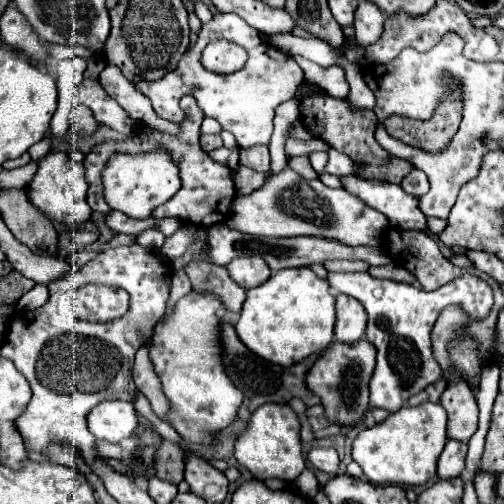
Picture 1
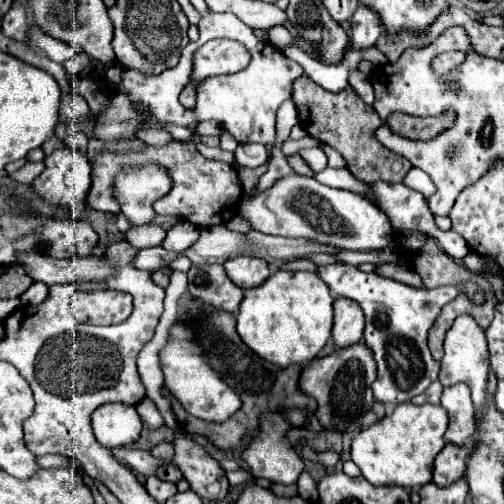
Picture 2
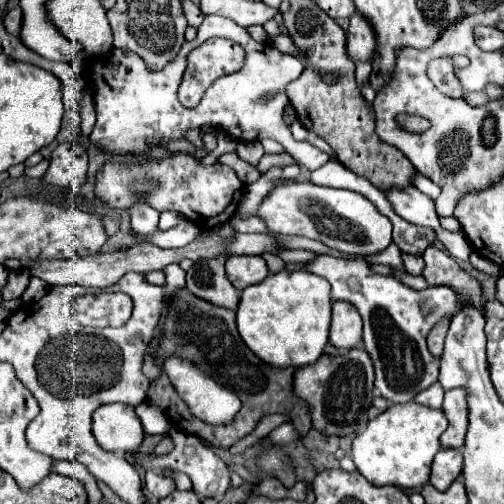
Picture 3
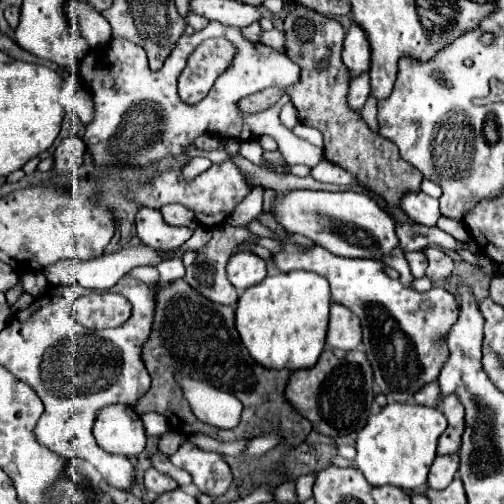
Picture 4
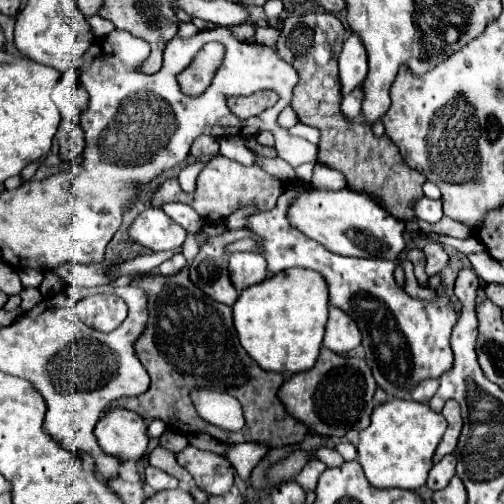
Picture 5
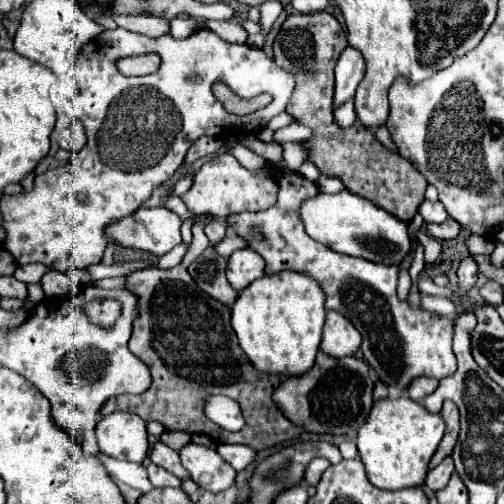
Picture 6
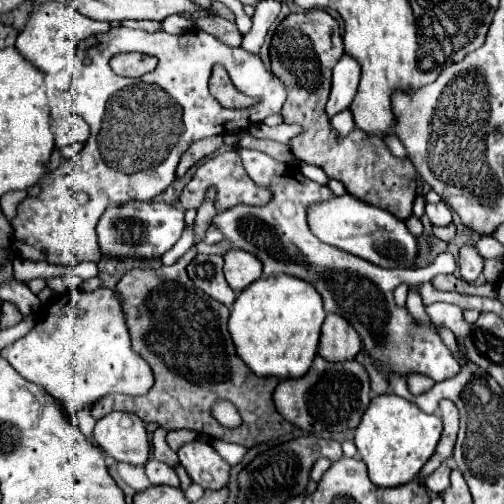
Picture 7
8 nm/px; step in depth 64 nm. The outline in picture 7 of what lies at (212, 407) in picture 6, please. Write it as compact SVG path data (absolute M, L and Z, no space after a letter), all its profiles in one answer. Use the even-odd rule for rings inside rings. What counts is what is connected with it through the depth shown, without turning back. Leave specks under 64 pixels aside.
M218 402L212 408L212 414L216 414L216 420L228 428L236 428L240 424L240 414L230 402Z

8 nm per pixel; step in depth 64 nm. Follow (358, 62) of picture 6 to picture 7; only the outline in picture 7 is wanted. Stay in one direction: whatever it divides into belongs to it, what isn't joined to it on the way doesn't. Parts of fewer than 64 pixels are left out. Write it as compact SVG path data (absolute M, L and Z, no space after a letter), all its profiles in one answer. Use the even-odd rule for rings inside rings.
M344 54L332 72L332 92L326 104L328 118L350 108L358 90L358 80L360 80L360 66L356 64L356 60L352 60L352 56Z

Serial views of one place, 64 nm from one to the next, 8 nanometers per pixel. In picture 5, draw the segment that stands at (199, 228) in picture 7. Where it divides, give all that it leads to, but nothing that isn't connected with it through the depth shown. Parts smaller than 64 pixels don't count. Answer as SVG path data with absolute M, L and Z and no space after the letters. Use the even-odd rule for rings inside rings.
M188 266L172 276L154 272L134 276L132 286L142 288L148 298L148 322L140 338L134 342L134 352L138 360L144 362L152 384L144 394L136 398L120 398L112 402L110 408L118 406L134 410L144 420L158 418L174 432L206 432L226 444L256 442L278 448L302 442L308 428L298 424L298 420L294 420L276 398L278 388L284 382L282 374L258 368L238 342L238 334L232 326L232 308L212 300L194 286L188 278ZM204 386L232 394L240 400L246 420L240 432L226 432L218 426L206 424L206 420L198 416L190 400L190 392Z

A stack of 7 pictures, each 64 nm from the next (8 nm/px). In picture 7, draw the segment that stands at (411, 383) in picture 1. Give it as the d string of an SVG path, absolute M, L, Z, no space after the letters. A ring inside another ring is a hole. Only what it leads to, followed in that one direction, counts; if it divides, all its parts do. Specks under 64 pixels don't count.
M241 147L237 152L250 178L258 186L268 188L272 192L272 198L268 204L260 208L250 204L238 204L228 210L222 210L212 218L212 226L216 226L234 248L258 256L264 264L264 276L288 274L312 284L324 300L324 310L346 318L364 340L364 348L372 354L374 360L380 362L380 366L386 372L396 372L396 370L392 370L388 362L376 354L380 354L380 350L386 344L390 344L394 332L404 332L404 334L414 334L414 344L420 344L420 362L418 362L418 370L414 372L426 374L434 382L442 382L456 376L460 372L460 364L444 346L436 330L416 326L408 310L398 308L392 298L392 292L398 284L420 285L430 282L437 274L453 274L457 269L453 255L449 252L441 253L426 267L388 270L364 258L342 252L340 248L334 248L322 240L316 240L316 236L308 228L308 208L322 200L334 198L334 192L328 186L322 186L306 178L296 166L276 162L268 154Z

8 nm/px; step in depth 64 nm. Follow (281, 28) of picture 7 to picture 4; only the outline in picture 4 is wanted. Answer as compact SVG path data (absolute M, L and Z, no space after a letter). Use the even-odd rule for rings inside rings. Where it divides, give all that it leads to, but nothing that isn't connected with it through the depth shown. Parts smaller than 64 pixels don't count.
M298 6L284 18L286 54L296 62L302 72L300 80L288 88L292 104L298 110L298 118L306 126L314 126L324 134L324 158L346 172L350 172L358 184L380 194L390 206L400 206L400 200L408 192L418 192L422 184L420 172L412 168L398 154L396 144L388 138L374 134L358 112L352 112L346 104L346 92L350 86L348 72L344 70L340 52L344 42L344 28L338 20Z

